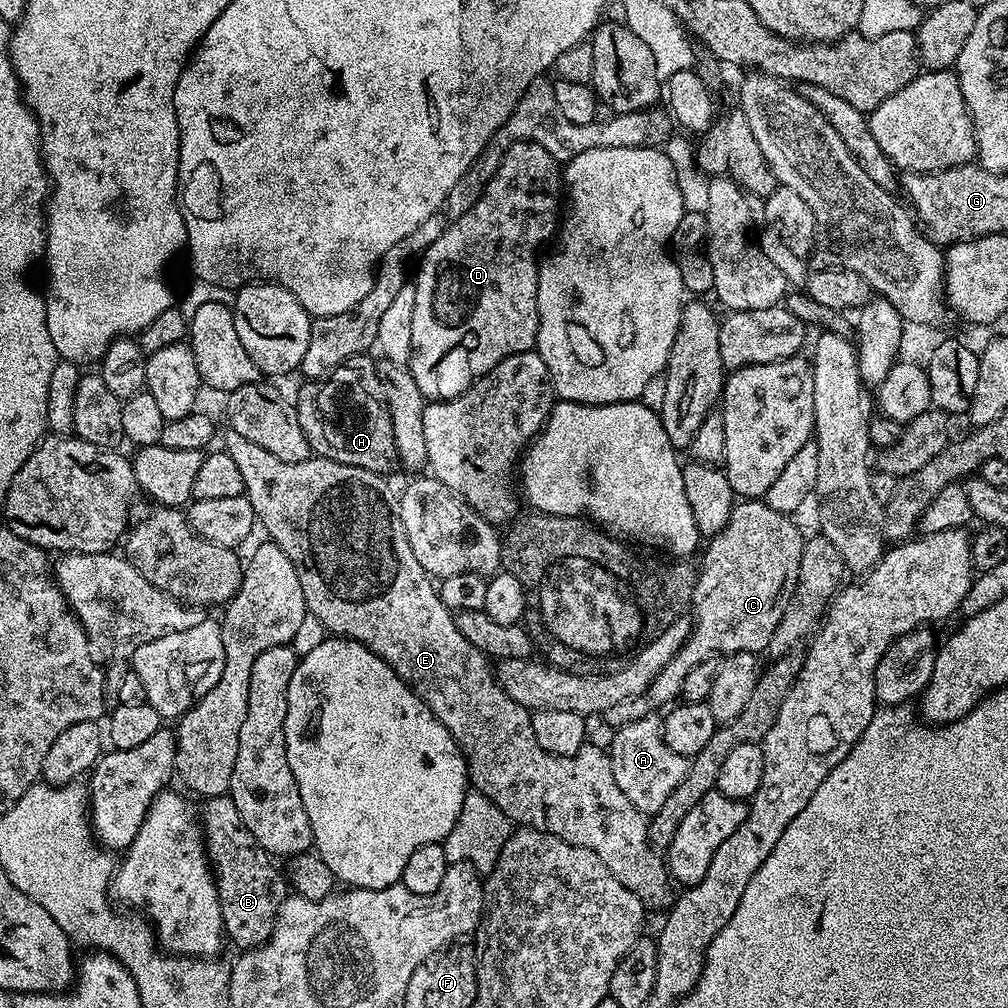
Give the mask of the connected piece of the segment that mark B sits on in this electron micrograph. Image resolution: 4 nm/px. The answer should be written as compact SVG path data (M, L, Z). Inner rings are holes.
M210 796L203 804L198 815L204 830L208 863L214 869L224 931L227 939L237 944L237 949L257 948L270 938L278 910L290 894L290 885L285 873L272 865L275 864L273 857L257 842L254 834L246 830L242 814L238 814L238 806L234 806L231 796Z

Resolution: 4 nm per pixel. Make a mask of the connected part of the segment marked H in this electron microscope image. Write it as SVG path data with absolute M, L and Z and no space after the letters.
M368 354L351 356L327 376L319 380L305 379L294 395L294 403L309 449L317 457L388 474L398 464L392 411L388 409L376 360L370 357Z

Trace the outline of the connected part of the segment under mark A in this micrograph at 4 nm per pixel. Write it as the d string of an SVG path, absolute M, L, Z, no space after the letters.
M656 714L617 728L611 735L610 755L614 782L618 782L622 794L626 794L630 802L634 802L636 809L650 818L661 809L666 798L670 798L674 786L678 786L682 778L686 778L689 757L674 754L674 750L666 746L662 720Z

